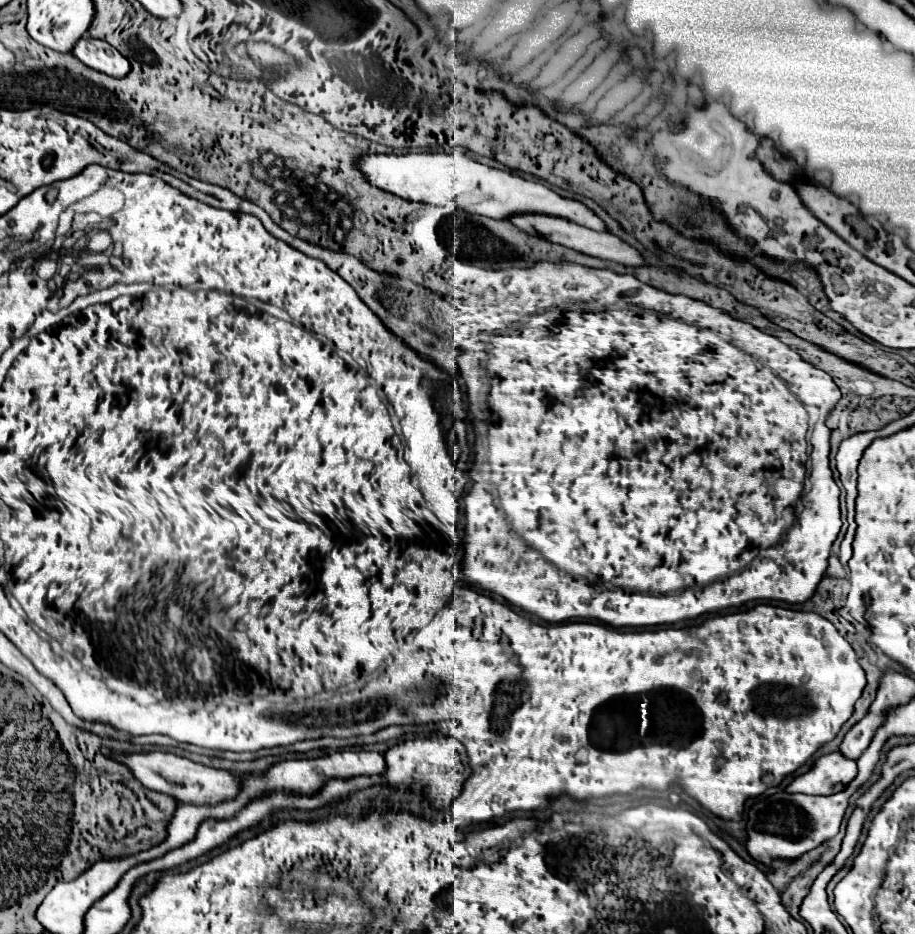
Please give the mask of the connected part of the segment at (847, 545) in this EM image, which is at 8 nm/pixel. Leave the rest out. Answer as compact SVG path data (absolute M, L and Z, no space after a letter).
M849 514L849 530L847 530L847 534L845 534L843 542L841 542L841 552L839 552L841 564L843 564L845 568L847 568L847 562L849 562L849 558L851 558L851 542L853 542L853 536L855 536L855 522L853 522L853 518L851 518L851 514Z

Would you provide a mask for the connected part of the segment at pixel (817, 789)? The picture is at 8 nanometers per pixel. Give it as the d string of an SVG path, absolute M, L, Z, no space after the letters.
M831 752L821 756L813 768L797 776L787 790L803 794L835 794L845 788L857 776L857 762L841 756L841 752Z

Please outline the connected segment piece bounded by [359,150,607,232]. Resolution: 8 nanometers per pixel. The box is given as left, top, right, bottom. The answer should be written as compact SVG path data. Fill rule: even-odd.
M455 150L453 154L373 154L361 158L359 168L365 172L371 184L405 200L427 202L435 206L455 206L469 214L481 214L489 218L507 218L509 212L549 212L591 230L607 230L607 224L583 202L563 198L541 182L525 180L509 170L497 170L475 162L461 150Z

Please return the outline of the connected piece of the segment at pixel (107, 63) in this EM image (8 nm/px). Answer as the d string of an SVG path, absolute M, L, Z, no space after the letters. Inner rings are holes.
M83 36L83 40L77 40L71 54L77 56L85 66L113 78L123 78L129 72L129 62L125 56L111 48L111 44L95 40L91 36Z

